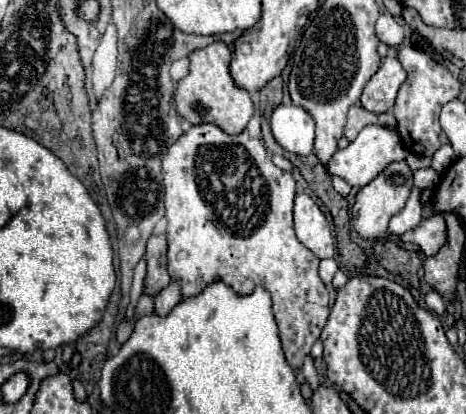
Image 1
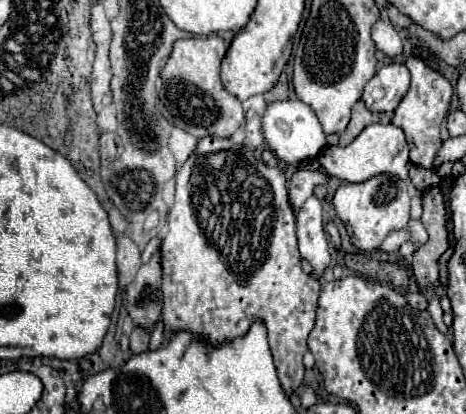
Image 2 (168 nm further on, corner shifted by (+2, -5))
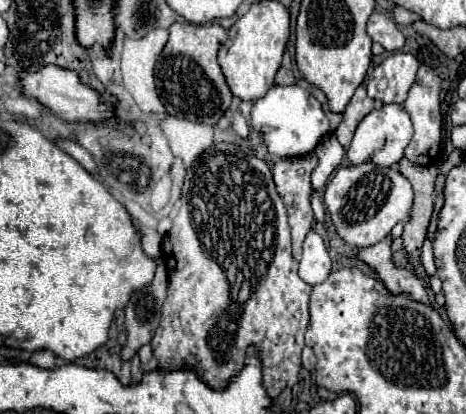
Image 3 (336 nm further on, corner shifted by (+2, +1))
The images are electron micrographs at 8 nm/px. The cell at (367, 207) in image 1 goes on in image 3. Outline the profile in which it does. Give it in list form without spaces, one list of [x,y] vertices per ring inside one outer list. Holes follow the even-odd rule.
[[[367,161],[361,165],[339,167],[325,185],[323,203],[337,235],[347,245],[363,249],[385,239],[393,225],[409,217],[413,205],[413,189],[409,181],[399,173],[397,165],[381,167]]]

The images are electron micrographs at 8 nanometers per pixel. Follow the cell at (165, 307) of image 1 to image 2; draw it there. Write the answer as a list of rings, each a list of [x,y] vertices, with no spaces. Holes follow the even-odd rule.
[[[157,321],[157,323],[155,323],[155,329],[153,329],[153,333],[151,333],[149,349],[157,349],[163,341],[165,341],[165,327],[163,327],[163,321]]]

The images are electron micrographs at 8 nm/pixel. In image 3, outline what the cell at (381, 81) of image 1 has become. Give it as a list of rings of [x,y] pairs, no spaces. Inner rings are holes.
[[[393,53],[373,69],[365,83],[369,97],[383,103],[403,103],[419,69],[411,53]]]

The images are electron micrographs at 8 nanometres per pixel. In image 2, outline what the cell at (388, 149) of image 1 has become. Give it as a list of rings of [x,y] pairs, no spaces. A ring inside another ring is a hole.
[[[375,123],[375,125],[365,127],[361,131],[361,135],[357,135],[355,141],[347,147],[339,147],[339,145],[323,147],[319,161],[327,175],[337,177],[339,181],[345,181],[345,183],[363,183],[365,179],[371,179],[381,173],[393,173],[393,175],[401,177],[403,181],[409,181],[409,167],[411,167],[409,147],[407,147],[403,131],[399,127],[395,127],[393,123],[389,123],[389,125]]]

